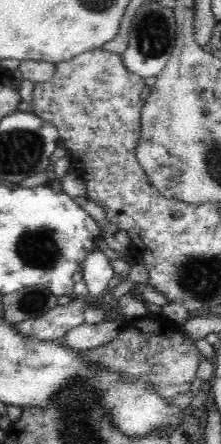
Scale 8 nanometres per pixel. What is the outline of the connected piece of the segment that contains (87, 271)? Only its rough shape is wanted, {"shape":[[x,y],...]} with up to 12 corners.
{"shape":[[99,250],[82,265],[87,299],[98,304],[114,277]]}

